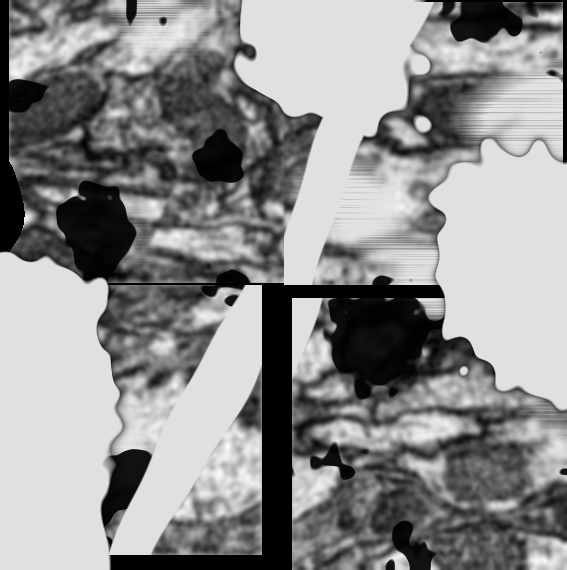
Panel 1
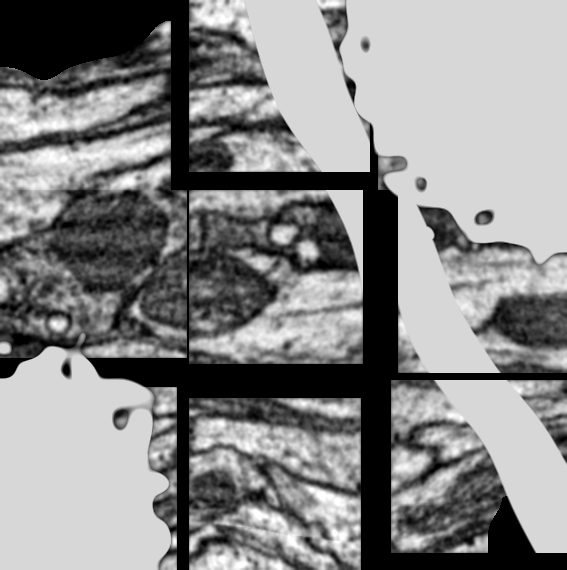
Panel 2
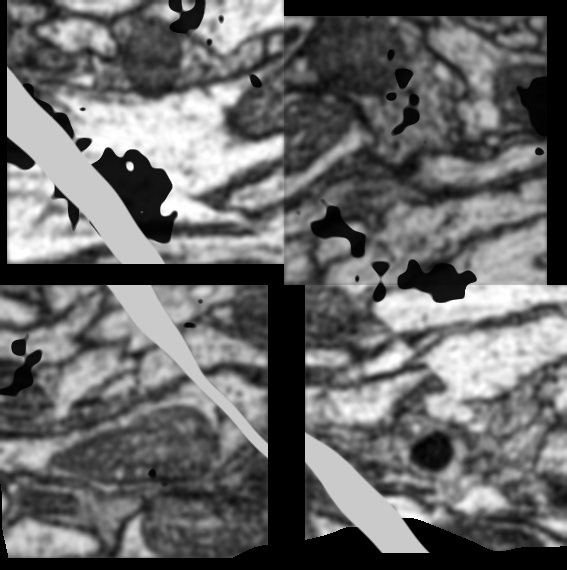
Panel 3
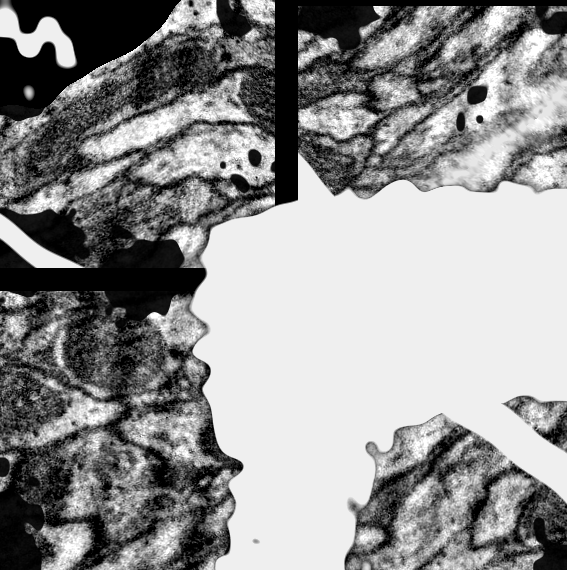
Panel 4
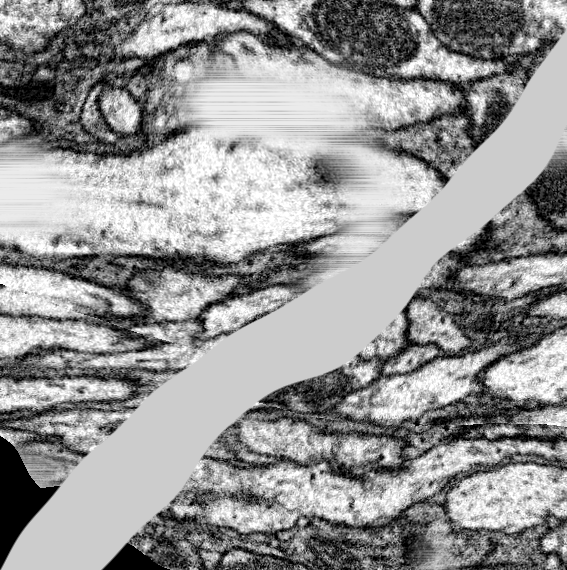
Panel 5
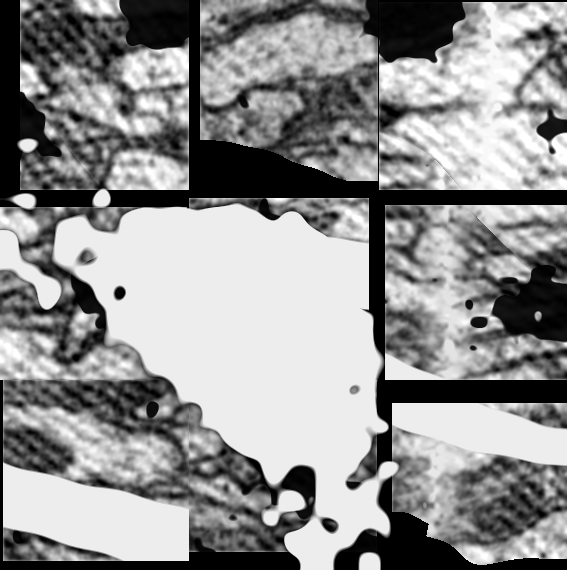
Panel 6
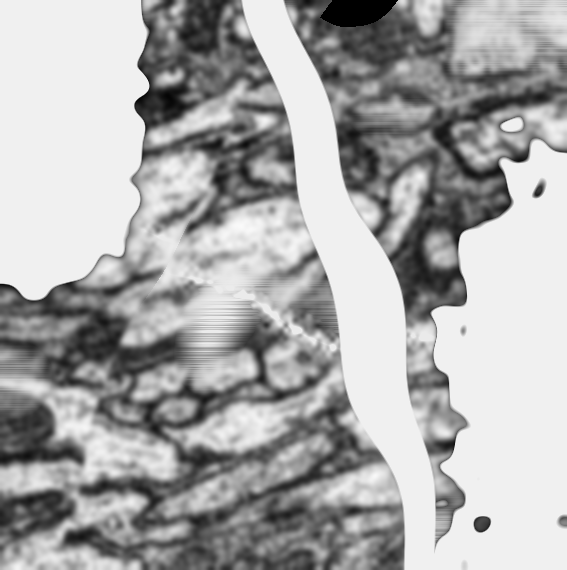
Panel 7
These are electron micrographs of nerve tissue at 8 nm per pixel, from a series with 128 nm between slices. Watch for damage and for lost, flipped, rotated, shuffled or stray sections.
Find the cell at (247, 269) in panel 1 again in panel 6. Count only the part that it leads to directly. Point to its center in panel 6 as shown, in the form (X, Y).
(398, 232)

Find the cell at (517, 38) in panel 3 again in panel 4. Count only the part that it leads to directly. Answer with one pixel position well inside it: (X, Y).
(180, 391)

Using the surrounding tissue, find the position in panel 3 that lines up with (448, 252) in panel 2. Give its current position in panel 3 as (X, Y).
(118, 92)

